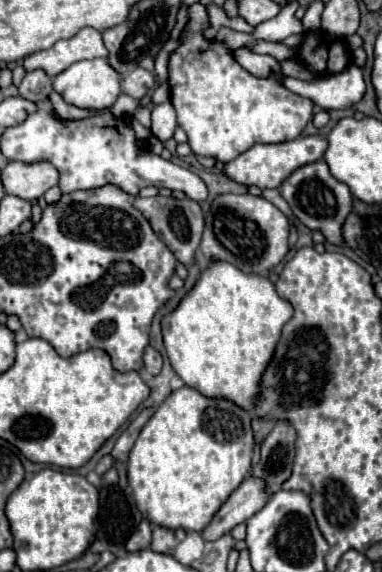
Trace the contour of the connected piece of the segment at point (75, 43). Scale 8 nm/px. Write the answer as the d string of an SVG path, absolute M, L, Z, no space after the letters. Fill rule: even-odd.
M82 28L74 38L58 40L48 50L38 50L34 54L28 54L22 60L22 66L26 72L40 68L48 76L56 76L78 60L98 58L98 56L108 56L106 46L102 44L102 34L94 28Z

